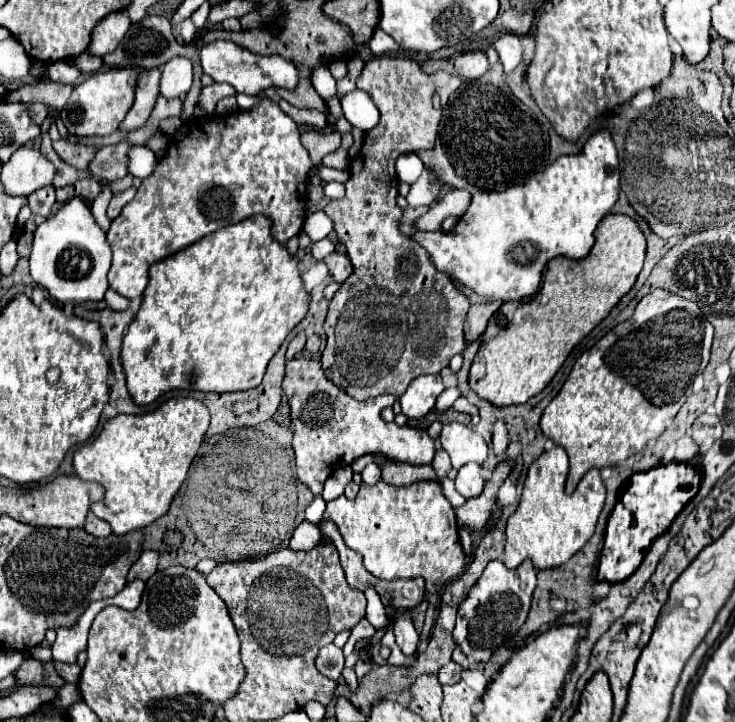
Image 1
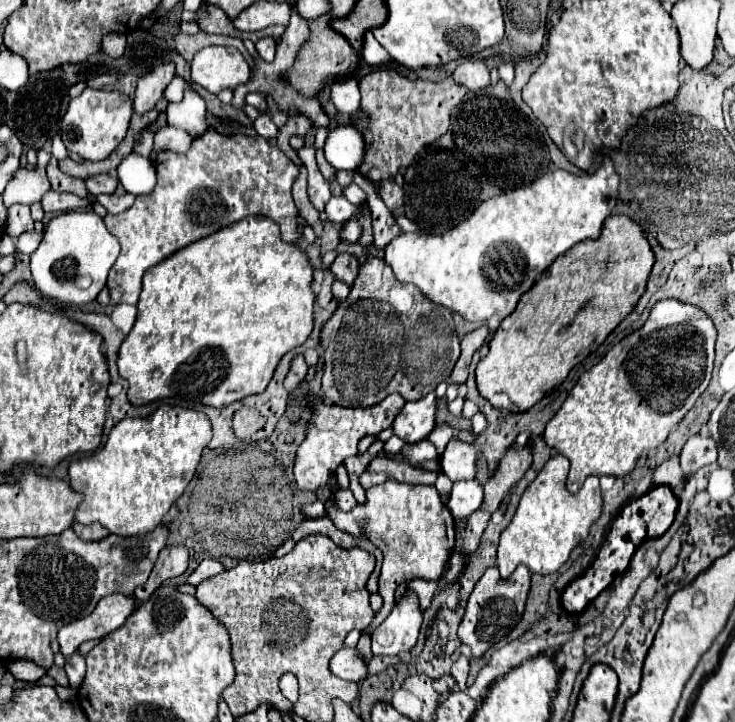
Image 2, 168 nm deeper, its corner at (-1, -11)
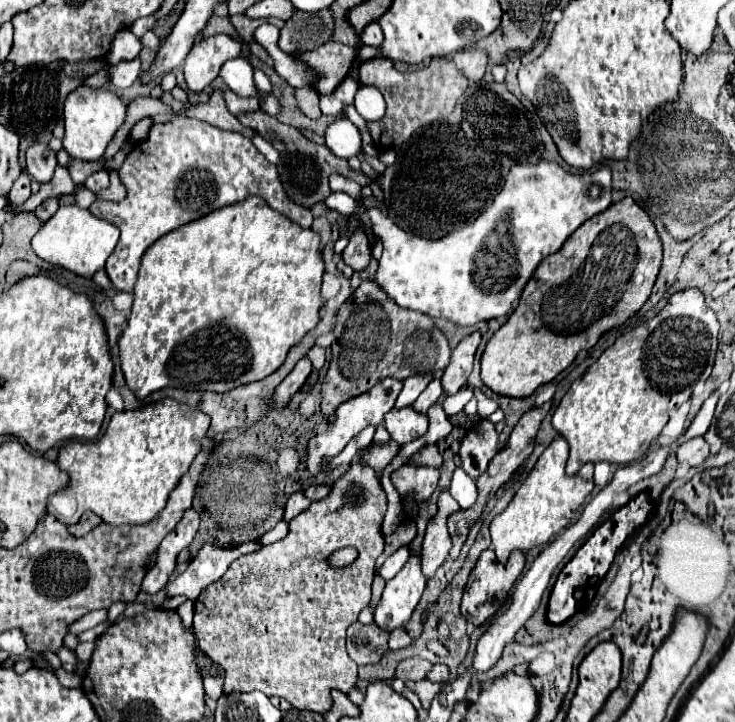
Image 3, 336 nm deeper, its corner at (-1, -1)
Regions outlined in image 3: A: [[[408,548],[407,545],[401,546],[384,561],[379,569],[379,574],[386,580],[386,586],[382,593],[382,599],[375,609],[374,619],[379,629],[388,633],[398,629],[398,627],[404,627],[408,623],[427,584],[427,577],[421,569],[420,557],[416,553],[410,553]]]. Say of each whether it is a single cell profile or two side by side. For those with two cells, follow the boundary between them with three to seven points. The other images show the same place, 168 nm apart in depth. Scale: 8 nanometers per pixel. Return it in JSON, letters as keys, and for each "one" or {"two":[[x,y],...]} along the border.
{"A":{"two":[[410,553],[401,568],[391,578],[386,580]]}}

